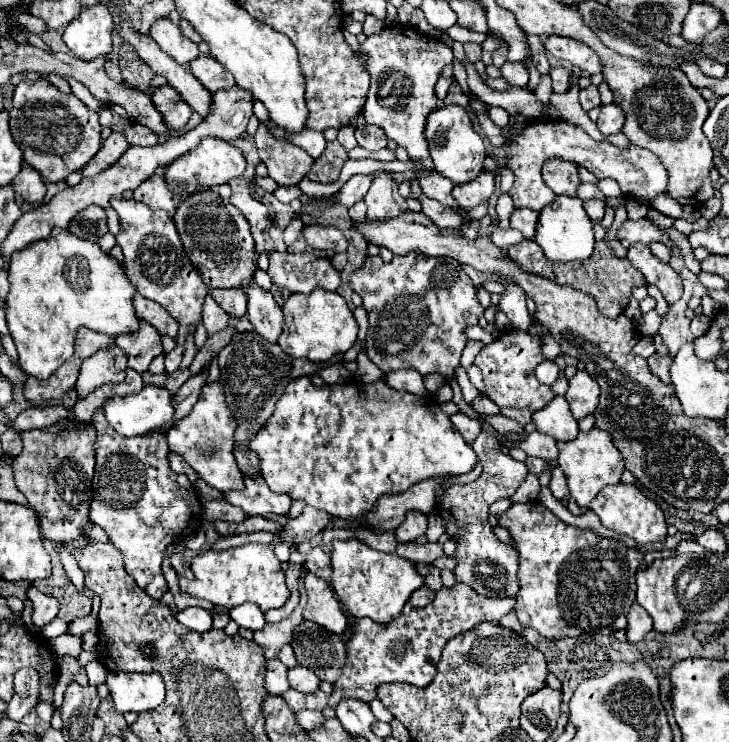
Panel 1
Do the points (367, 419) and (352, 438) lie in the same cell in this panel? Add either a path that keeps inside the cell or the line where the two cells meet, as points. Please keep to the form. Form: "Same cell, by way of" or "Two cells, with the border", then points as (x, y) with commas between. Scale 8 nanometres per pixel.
Same cell, by way of (366, 435)

